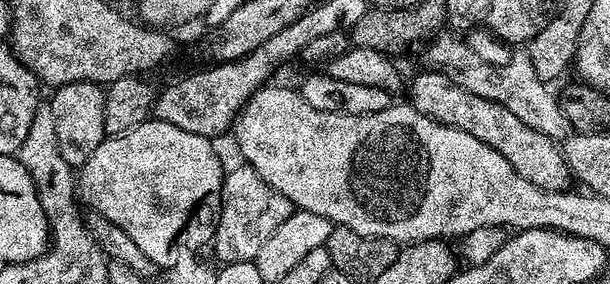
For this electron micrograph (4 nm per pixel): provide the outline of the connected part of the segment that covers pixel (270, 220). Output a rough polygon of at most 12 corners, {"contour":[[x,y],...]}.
{"contour":[[247,163],[224,175],[220,263],[255,261],[294,206]]}

